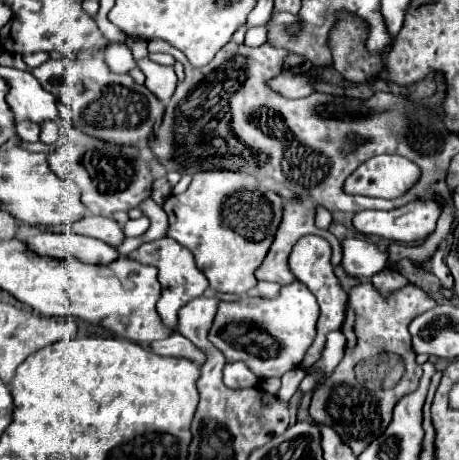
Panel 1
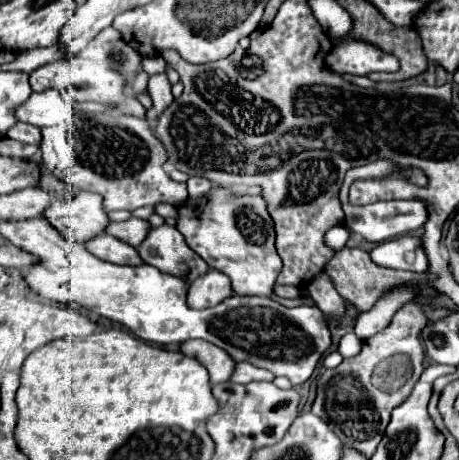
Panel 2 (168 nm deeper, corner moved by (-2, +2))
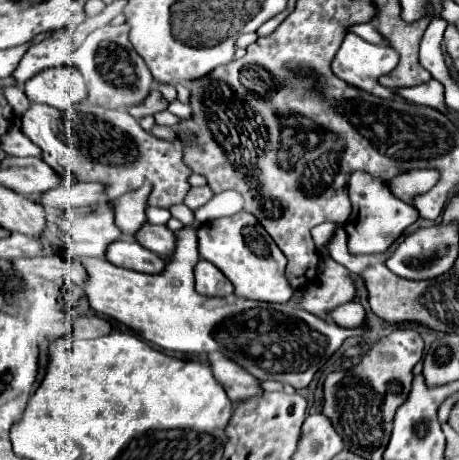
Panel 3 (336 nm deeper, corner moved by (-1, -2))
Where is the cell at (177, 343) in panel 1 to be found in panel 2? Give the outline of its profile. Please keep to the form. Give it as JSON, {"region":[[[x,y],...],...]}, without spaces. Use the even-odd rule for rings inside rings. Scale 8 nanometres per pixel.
{"region":[[[191,339],[187,343],[179,345],[181,351],[193,359],[197,359],[201,365],[207,367],[209,375],[211,375],[211,383],[225,383],[229,381],[229,377],[235,371],[235,361],[219,347],[207,343],[207,341],[199,341],[199,339]]]}

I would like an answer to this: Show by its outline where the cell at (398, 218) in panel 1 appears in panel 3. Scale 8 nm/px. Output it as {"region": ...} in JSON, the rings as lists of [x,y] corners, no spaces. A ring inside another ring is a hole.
{"region":[[[362,171],[352,173],[348,181],[348,195],[352,201],[350,223],[364,223],[364,225],[350,225],[348,221],[344,223],[350,253],[366,253],[366,255],[382,253],[404,233],[406,227],[410,227],[418,219],[418,211],[412,205],[402,203],[388,191],[388,187],[380,179],[372,179],[368,173]]]}

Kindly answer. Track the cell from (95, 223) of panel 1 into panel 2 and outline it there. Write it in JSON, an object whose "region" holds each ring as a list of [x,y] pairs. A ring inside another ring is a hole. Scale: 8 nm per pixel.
{"region":[[[131,217],[125,223],[111,223],[111,227],[107,227],[107,233],[125,241],[125,243],[129,243],[129,245],[133,245],[133,247],[139,247],[143,243],[143,239],[147,237],[149,229],[151,229],[149,221]]]}

